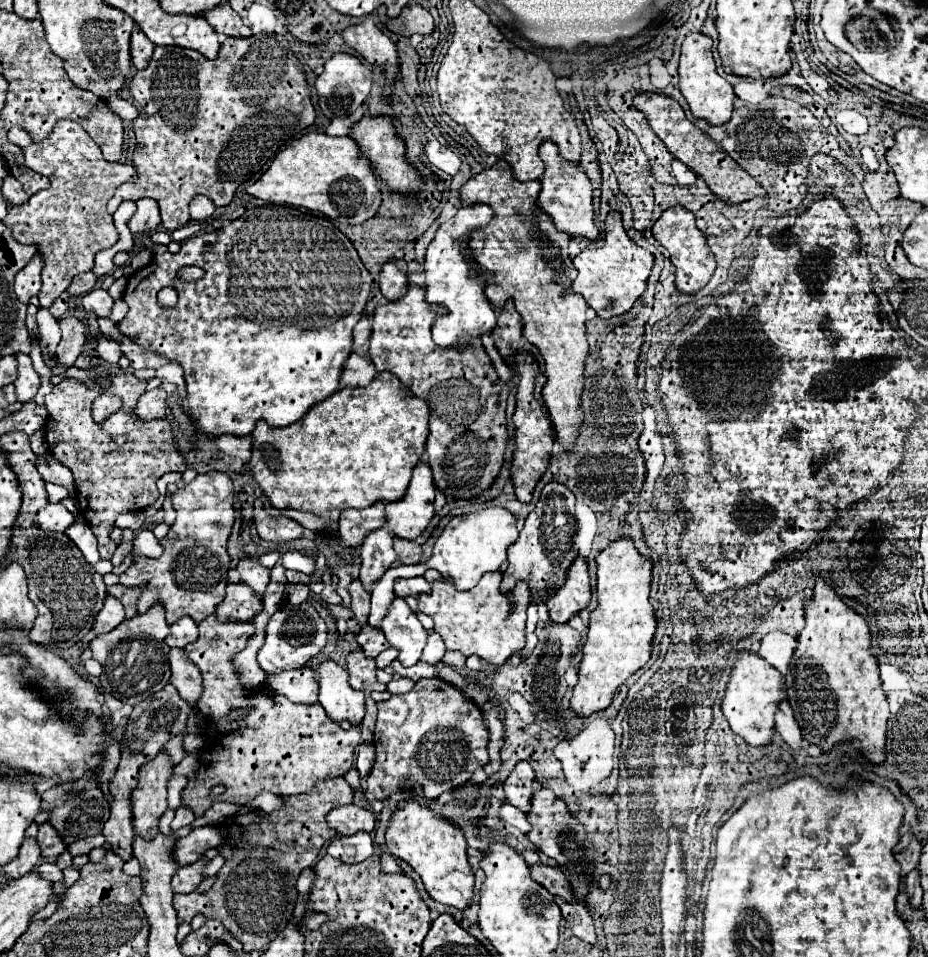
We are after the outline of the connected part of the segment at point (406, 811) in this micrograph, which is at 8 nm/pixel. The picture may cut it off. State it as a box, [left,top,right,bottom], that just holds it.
[385,784,473,910]

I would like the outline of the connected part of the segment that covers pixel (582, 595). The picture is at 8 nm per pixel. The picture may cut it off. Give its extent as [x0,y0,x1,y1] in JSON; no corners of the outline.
[547,556,591,624]

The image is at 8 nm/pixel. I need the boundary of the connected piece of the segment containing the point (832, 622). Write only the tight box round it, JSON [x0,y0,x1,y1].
[785,576,889,764]

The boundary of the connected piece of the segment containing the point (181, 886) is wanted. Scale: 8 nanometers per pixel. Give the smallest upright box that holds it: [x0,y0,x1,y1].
[173,858,209,894]

